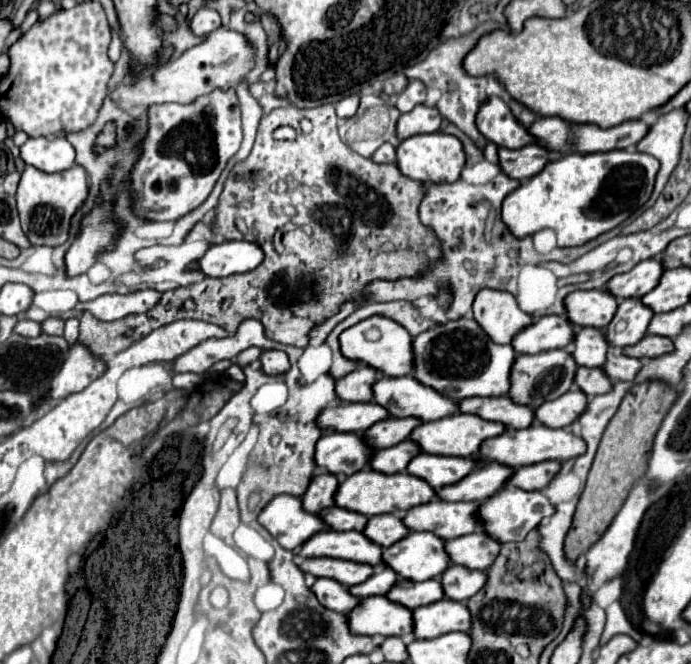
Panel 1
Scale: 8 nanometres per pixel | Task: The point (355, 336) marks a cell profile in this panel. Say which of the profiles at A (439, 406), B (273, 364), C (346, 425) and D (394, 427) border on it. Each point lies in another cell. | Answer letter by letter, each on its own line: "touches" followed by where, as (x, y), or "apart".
A: touches (396, 376)
B: apart
C: apart
D: apart

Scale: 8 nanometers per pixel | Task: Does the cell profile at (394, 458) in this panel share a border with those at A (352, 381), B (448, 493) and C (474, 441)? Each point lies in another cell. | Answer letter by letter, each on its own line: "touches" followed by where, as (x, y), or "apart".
A: apart
B: apart
C: touches (416, 443)

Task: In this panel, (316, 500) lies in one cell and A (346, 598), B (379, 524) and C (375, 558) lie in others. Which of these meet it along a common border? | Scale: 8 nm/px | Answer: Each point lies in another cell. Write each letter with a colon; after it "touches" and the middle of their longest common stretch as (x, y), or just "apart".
A: apart
B: apart
C: apart

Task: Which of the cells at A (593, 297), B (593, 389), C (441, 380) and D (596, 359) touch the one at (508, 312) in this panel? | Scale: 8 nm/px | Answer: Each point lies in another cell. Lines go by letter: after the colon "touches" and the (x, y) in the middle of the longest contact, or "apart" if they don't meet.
A: apart
B: apart
C: touches (487, 333)
D: apart

